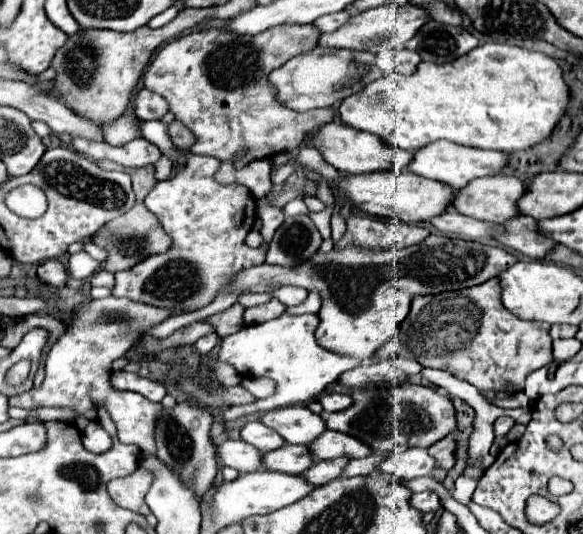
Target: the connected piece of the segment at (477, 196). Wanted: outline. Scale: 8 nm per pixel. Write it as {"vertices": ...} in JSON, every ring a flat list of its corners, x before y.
{"vertices":[[491,175,469,181,461,191,453,191,451,207,467,217,505,223,517,215,517,199,525,191,519,179,507,175]]}

